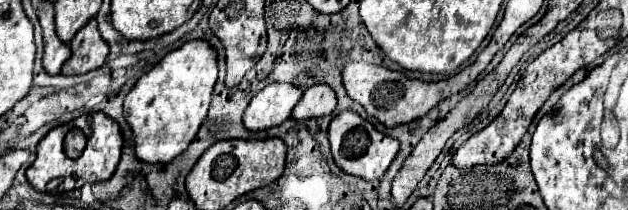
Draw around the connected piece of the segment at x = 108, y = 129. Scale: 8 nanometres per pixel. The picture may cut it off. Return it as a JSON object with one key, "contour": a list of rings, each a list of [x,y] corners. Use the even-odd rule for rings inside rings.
{"contour":[[[98,111],[98,113],[88,113],[88,115],[82,115],[80,119],[74,119],[70,123],[64,123],[64,125],[58,125],[54,129],[50,129],[46,133],[46,137],[38,143],[38,155],[36,155],[36,161],[26,169],[26,177],[30,181],[30,185],[38,191],[44,191],[46,189],[46,183],[52,181],[52,179],[58,179],[58,177],[64,177],[68,179],[68,189],[78,189],[82,187],[84,183],[98,183],[98,181],[106,181],[114,175],[116,167],[118,167],[118,161],[120,161],[120,153],[122,153],[122,145],[124,145],[124,139],[122,139],[122,129],[120,125],[110,119],[106,113]],[[72,127],[80,127],[88,139],[88,145],[82,153],[82,157],[78,159],[70,159],[66,153],[64,153],[64,135],[72,129]]]}

